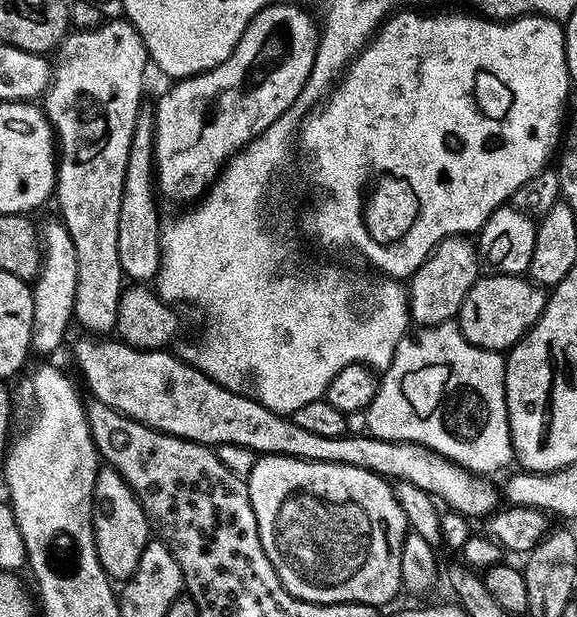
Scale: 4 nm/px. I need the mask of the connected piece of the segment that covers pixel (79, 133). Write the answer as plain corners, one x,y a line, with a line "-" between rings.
118,17
114,23
105,23
102,27
97,27
94,31
81,31
78,33
70,34
69,38
65,40
64,43
61,44
60,47
57,48
55,52
55,62
52,64
53,66
53,78
52,82
49,85
49,90
45,92
43,96
43,110
45,113
45,118
47,120
48,126
51,128
54,136
56,146
59,148
59,162
57,163
57,185
55,188
55,203
58,203
61,206
61,212
59,212
59,218
61,222
67,225
67,229
71,233
71,241
75,241
75,253
79,257
79,291
75,293
75,323
79,328
82,327
82,332
88,333
93,337
109,337
116,332
117,322
119,321
119,305
121,304
121,296
127,287
127,278
124,273
123,265
120,263
120,251
119,251
119,233
120,233
120,210
123,209
123,197
124,197
124,185
125,178
127,177
127,169
128,169
128,157
131,153
132,147
132,138
135,137
135,125
136,125
136,117
139,115
139,111
143,104
143,89
145,87
145,70
150,70
151,60
149,58
149,50
145,48
145,42
143,41
143,37
139,37
139,33
133,28
133,24
126,21
124,18

